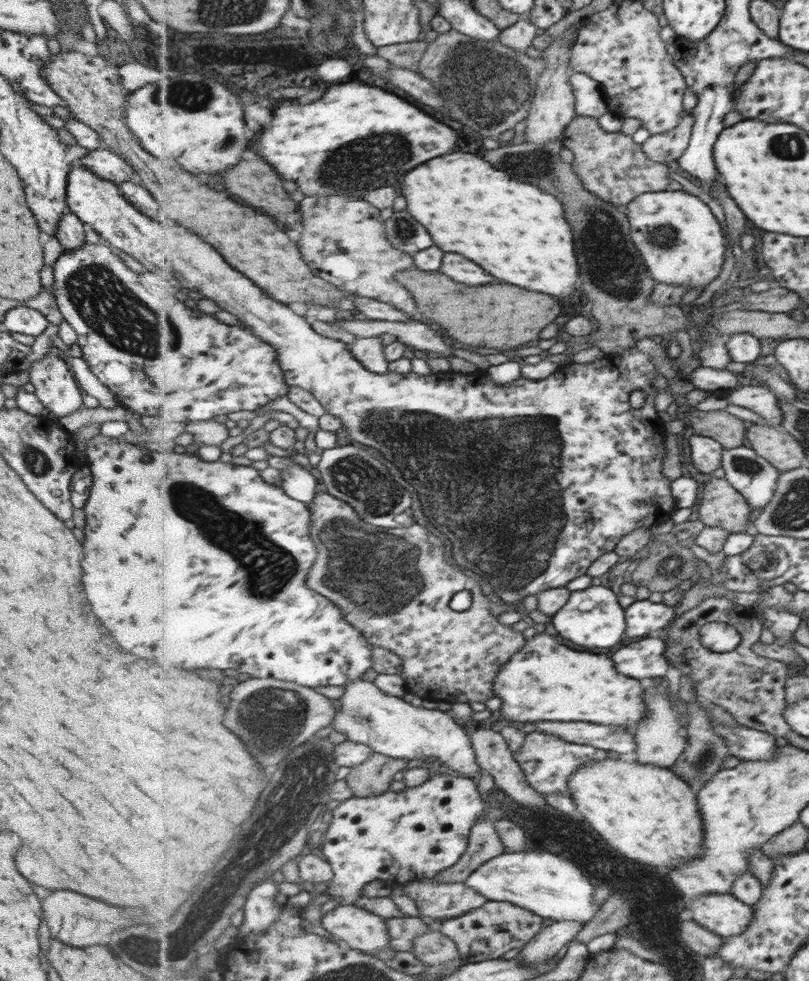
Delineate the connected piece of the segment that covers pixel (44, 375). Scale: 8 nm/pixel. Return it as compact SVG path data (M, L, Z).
M48 351L42 358L33 361L27 370L34 386L34 395L39 402L57 417L67 416L74 410L83 408L80 387L65 361L57 353Z

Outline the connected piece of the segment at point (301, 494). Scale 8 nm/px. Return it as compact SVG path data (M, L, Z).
M287 458L286 462L287 466L281 471L282 487L289 496L295 497L295 500L307 504L313 503L317 494L318 474L314 471L305 470L301 464L297 464L292 458Z

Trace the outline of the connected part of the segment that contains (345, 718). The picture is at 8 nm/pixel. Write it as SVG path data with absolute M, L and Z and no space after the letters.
M354 680L344 686L344 693L339 698L341 706L337 708L332 722L332 728L337 732L346 734L347 740L351 742L360 742L367 744L375 753L390 756L396 759L411 759L423 757L437 758L437 764L443 764L447 768L452 768L457 774L467 776L473 779L479 779L485 770L478 764L478 757L474 749L474 744L470 736L462 726L457 724L451 718L448 711L431 710L423 705L420 707L412 706L409 702L405 702L402 697L393 696L383 692L376 684L367 680Z

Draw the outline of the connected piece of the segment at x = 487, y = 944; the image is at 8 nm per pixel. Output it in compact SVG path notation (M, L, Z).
M487 901L463 917L447 919L441 930L459 947L461 958L469 963L498 959L512 948L523 948L548 923L537 913L511 902Z

